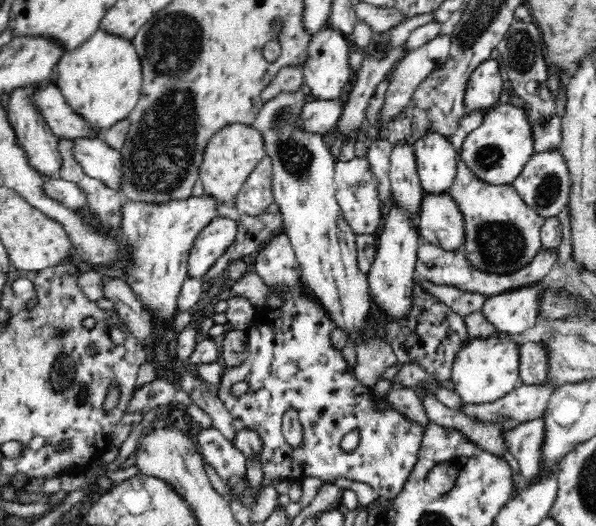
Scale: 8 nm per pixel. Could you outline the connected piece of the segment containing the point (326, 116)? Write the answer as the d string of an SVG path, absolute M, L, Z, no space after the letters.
M330 98L327 100L314 99L306 103L302 109L302 128L325 134L334 132L344 109L344 99Z

